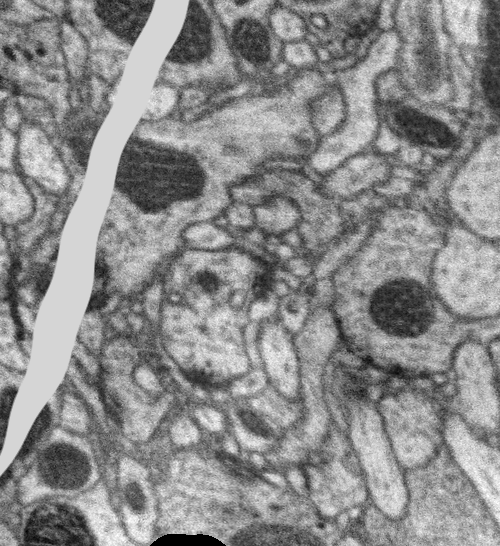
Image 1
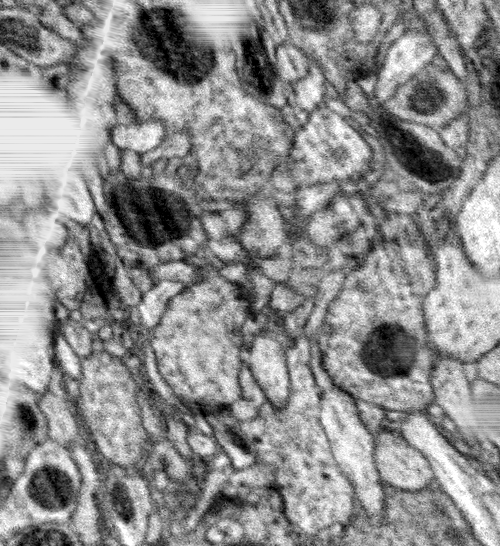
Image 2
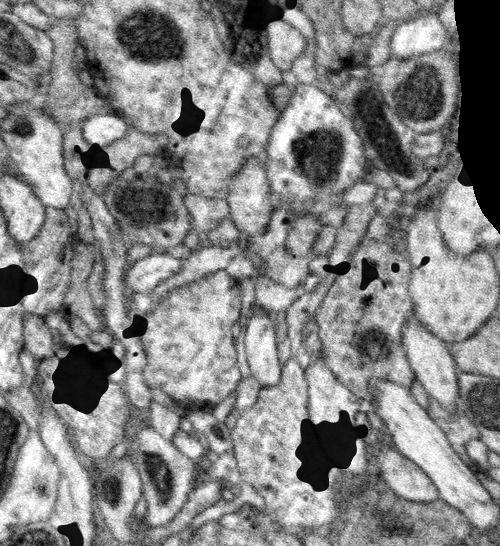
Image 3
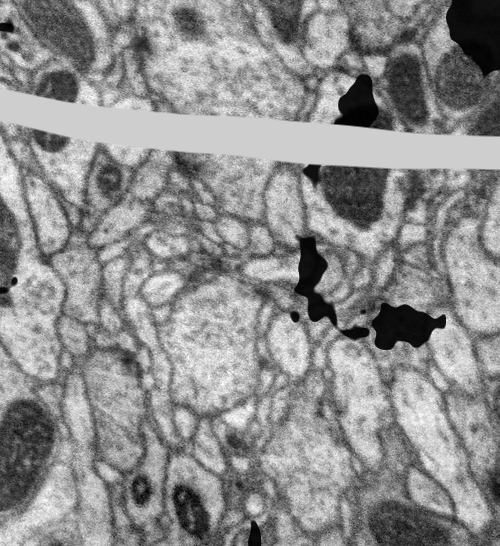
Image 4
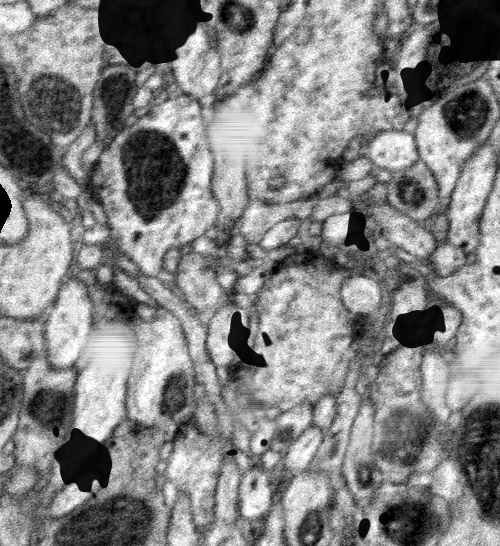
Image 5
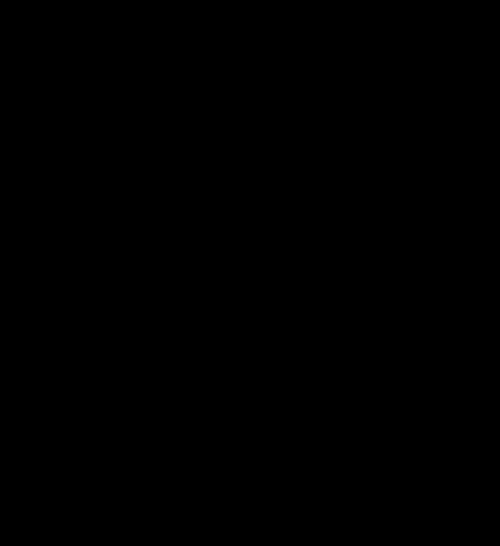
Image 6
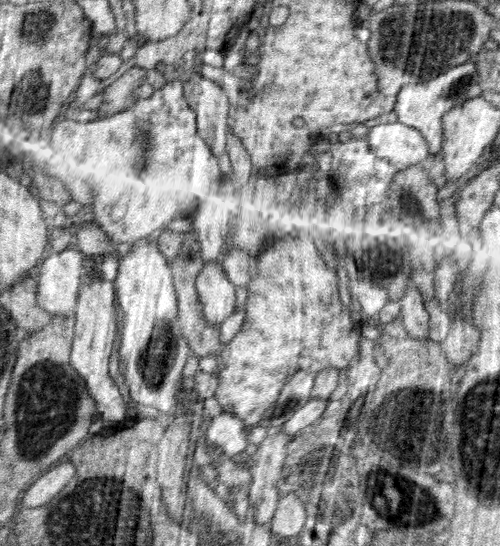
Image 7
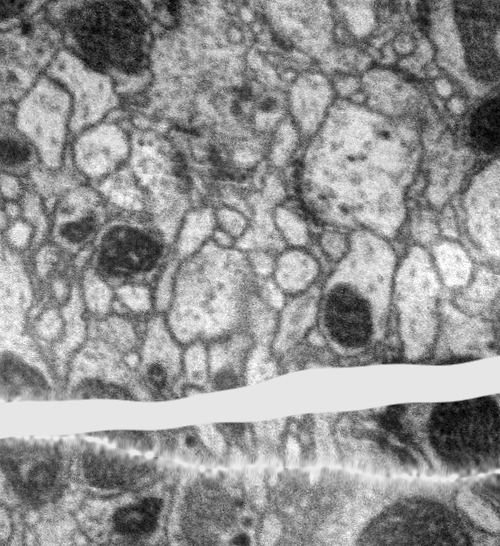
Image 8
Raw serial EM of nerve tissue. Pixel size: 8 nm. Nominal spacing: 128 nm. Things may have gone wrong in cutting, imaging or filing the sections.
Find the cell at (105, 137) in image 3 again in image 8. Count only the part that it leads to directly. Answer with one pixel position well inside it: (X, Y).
(99, 152)

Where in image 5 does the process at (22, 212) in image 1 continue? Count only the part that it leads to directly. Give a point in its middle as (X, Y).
(467, 200)

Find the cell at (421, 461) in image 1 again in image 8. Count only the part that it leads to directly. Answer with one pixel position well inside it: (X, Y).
(481, 512)

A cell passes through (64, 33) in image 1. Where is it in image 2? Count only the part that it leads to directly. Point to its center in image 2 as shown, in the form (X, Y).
(102, 116)

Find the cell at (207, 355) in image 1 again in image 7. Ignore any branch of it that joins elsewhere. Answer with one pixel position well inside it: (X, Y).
(298, 325)

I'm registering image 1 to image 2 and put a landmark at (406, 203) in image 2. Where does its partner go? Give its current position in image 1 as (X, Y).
(404, 171)

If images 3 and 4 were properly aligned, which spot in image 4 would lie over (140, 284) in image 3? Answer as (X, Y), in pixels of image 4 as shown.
(167, 290)

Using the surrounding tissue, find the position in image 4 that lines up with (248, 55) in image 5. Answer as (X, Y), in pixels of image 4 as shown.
(271, 29)

